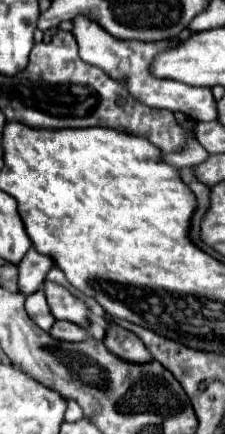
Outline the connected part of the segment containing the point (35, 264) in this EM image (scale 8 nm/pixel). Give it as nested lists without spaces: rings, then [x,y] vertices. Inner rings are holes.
[[[34,248],[24,256],[24,262],[18,266],[18,292],[24,296],[34,294],[46,280],[48,270],[52,268],[52,260],[48,256],[40,256]]]

